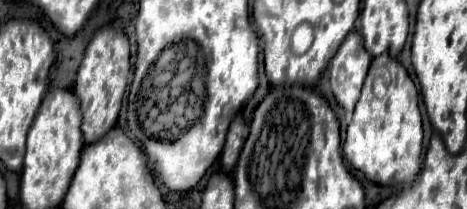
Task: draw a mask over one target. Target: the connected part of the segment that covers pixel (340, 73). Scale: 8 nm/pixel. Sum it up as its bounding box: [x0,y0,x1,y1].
[330,32,372,112]

